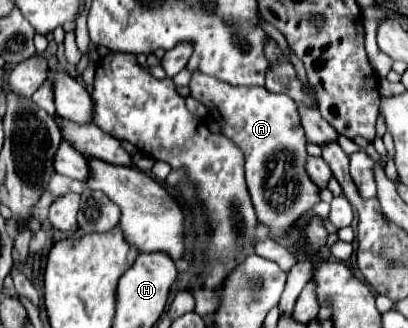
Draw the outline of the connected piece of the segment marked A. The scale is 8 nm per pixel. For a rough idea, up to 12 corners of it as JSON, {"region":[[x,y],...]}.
{"region":[[194,72],[274,242],[320,202],[298,104]]}

